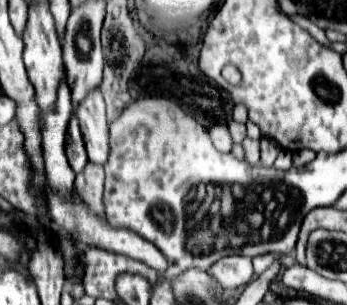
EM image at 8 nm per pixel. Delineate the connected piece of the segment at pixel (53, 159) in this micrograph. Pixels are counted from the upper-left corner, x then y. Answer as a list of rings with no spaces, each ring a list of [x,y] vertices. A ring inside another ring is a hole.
[[[67,84],[59,90],[59,106],[47,114],[47,130],[43,130],[43,150],[45,150],[45,172],[51,186],[59,186],[63,194],[73,188],[75,174],[65,158],[65,130],[71,116],[71,92]]]

